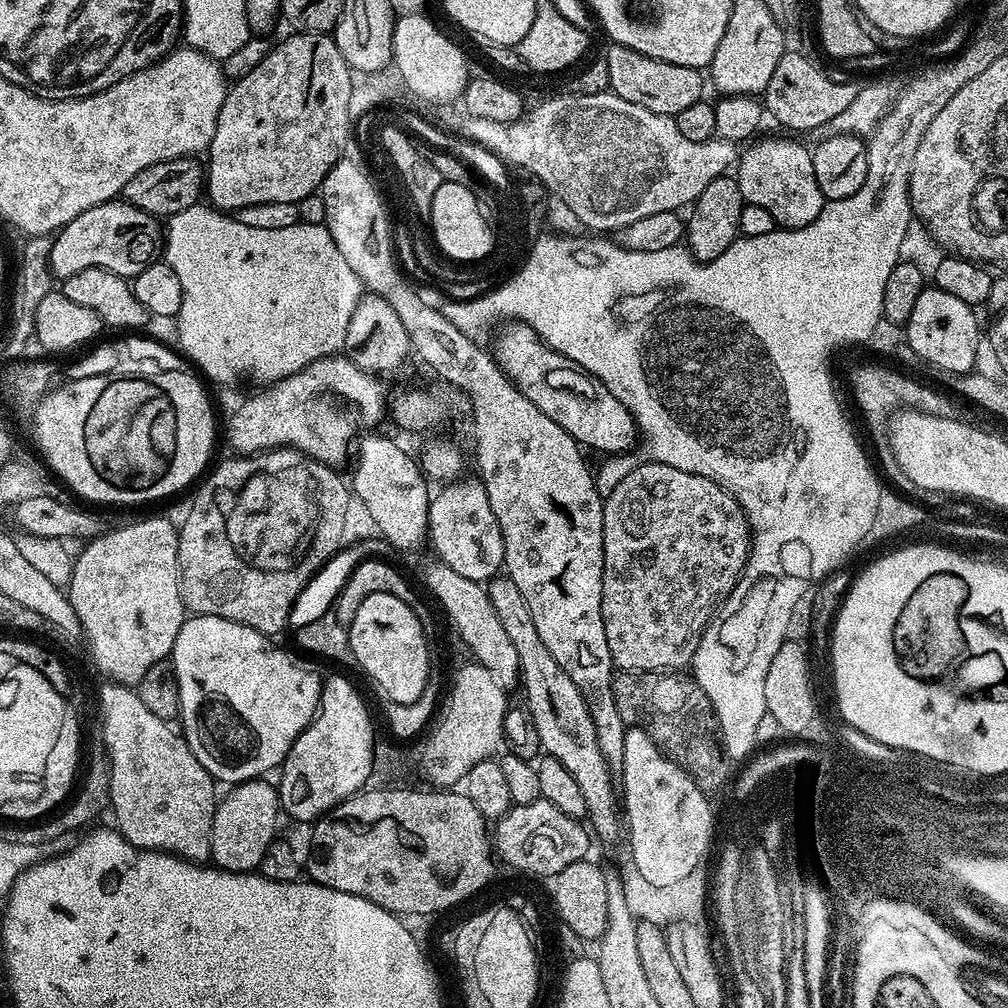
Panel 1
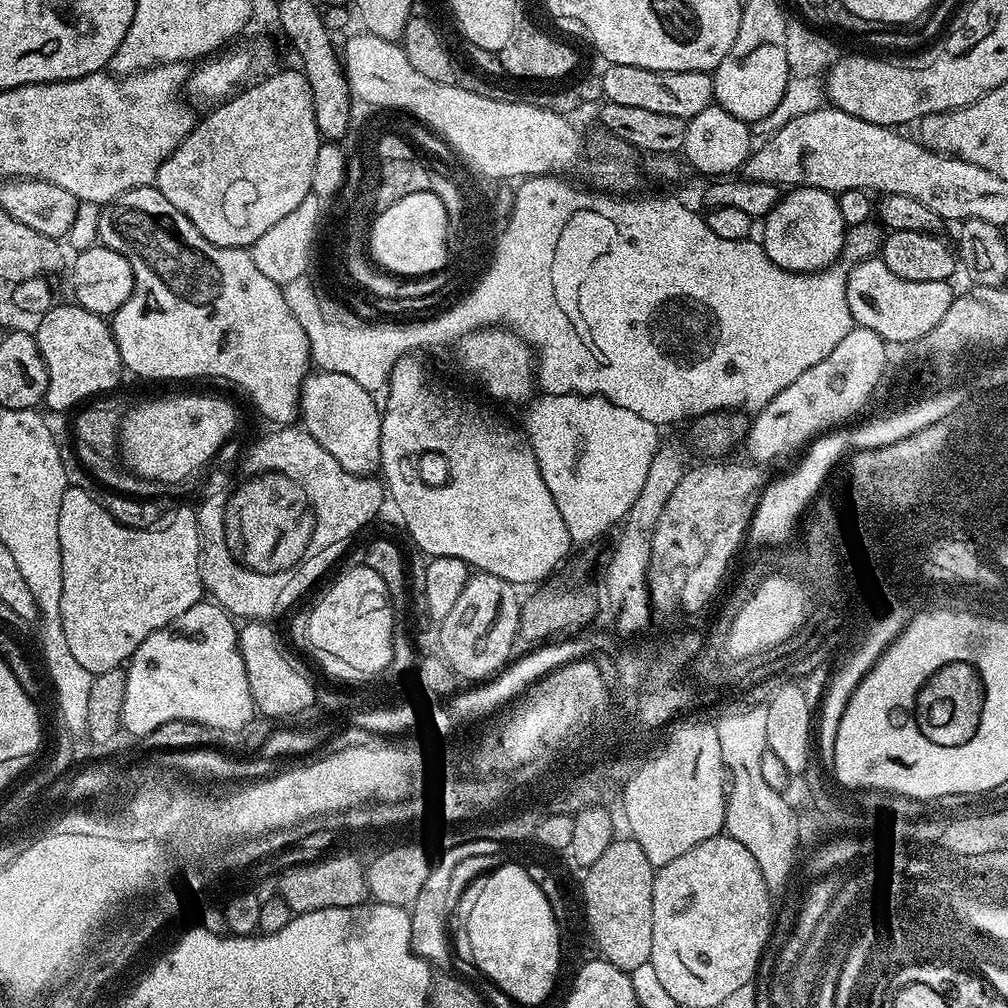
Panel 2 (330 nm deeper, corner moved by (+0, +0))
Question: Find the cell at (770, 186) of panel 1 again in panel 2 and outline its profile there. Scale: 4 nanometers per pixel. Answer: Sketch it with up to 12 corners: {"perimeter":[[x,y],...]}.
{"perimeter":[[793,187],[763,217],[764,252],[787,272],[841,259],[838,199]]}

